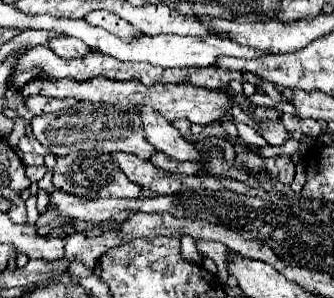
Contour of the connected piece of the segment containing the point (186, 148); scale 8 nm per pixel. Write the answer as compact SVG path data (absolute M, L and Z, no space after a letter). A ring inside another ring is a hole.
M145 110L139 116L143 122L147 142L151 142L159 152L163 152L175 160L189 160L189 162L207 160L207 156L203 152L199 152L191 142L187 142L179 134L179 130L169 120L165 120L161 114L157 116L157 112L153 112L153 110L149 110L149 112Z

